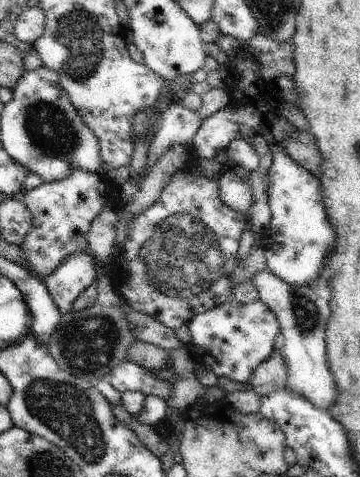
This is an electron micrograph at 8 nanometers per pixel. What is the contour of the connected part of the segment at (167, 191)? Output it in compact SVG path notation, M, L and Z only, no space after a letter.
M193 158L173 176L155 203L139 214L127 234L122 256L114 264L111 282L122 298L140 313L155 318L172 330L187 325L198 315L224 304L231 296L230 274L238 264L240 236L248 228L248 217L222 202L216 180L200 176L192 179L186 170L198 160Z

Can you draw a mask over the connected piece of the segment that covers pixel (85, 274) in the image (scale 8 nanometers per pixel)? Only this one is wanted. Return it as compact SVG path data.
M88 250L86 253L70 255L43 281L63 317L71 311L78 295L97 282L98 277L98 266Z

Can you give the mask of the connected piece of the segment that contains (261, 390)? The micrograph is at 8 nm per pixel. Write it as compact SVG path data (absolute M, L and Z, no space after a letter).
M278 343L271 352L270 358L257 366L247 382L252 386L251 390L261 398L285 388L288 369L282 358L283 354L279 350Z

